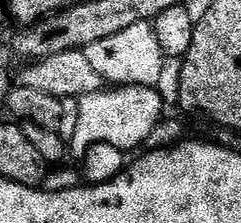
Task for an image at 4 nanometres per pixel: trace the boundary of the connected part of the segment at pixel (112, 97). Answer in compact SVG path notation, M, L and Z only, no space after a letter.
M128 84L110 86L101 92L80 96L76 107L78 117L74 120L74 133L68 136L68 148L78 158L96 142L108 142L123 150L141 149L149 134L164 117L164 103L157 88Z

